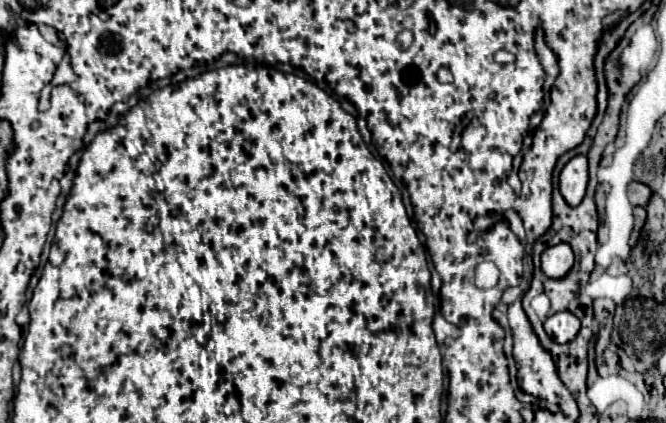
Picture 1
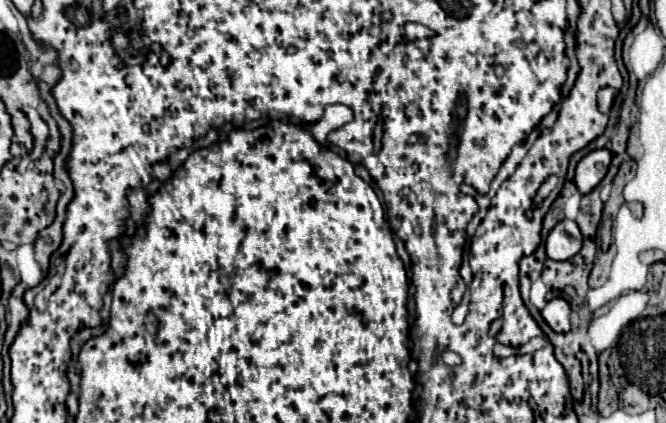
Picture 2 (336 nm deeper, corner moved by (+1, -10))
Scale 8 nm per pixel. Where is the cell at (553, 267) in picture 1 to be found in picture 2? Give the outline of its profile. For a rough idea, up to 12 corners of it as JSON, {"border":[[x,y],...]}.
{"border":[[561,220],[547,238],[551,260],[571,260],[581,250],[573,220]]}

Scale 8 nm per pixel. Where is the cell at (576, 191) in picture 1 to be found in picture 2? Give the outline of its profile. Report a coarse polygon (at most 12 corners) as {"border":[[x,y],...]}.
{"border":[[593,150],[575,170],[575,186],[585,196],[607,174],[609,150]]}

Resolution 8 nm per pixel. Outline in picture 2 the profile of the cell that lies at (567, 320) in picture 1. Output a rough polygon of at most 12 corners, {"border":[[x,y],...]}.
{"border":[[555,298],[541,316],[555,332],[569,332],[571,308]]}

